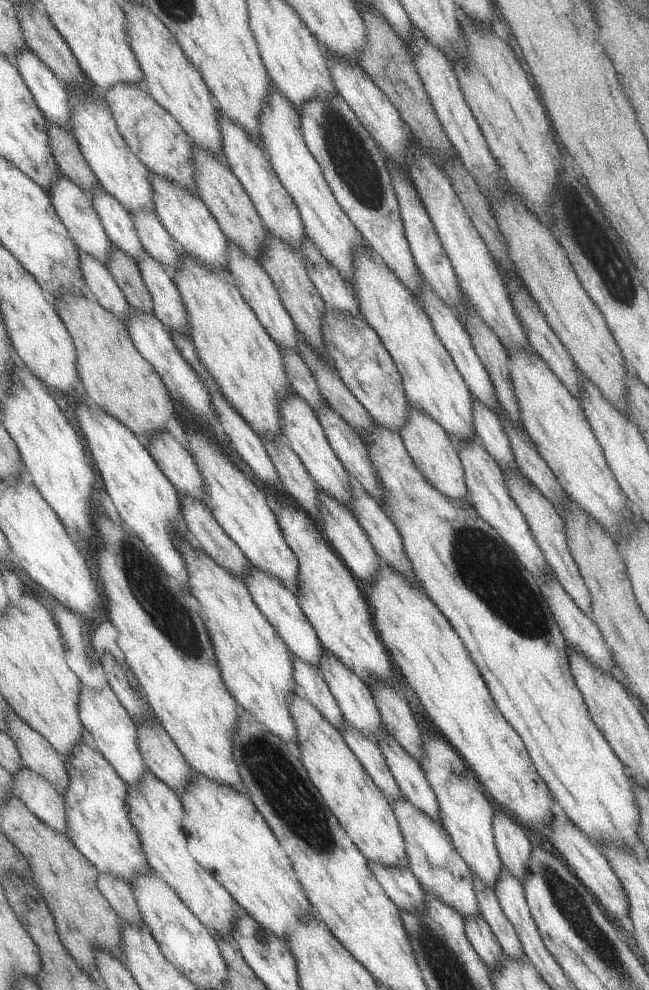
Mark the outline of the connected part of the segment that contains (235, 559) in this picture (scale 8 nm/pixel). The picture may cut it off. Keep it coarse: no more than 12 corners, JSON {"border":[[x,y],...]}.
{"border":[[183,498],[190,540],[238,576],[250,564],[196,498]]}

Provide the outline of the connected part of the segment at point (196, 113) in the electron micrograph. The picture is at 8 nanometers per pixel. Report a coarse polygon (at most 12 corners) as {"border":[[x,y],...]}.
{"border":[[122,2],[147,94],[222,158],[219,108],[170,30]]}

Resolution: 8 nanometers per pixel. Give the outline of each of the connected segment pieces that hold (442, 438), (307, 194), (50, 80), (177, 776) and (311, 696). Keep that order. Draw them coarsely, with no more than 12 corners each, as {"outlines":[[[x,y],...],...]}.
{"outlines":[[[410,406],[399,434],[414,466],[468,506],[456,445]],[[270,83],[260,138],[304,233],[352,290],[369,248]],[[29,49],[14,64],[47,122],[73,133],[65,84]],[[137,724],[148,770],[180,794],[192,768],[159,724]],[[293,656],[296,695],[336,730],[345,719],[319,669]]]}

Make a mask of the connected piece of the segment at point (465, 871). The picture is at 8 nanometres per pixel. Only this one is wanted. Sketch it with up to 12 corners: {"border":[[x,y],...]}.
{"border":[[400,798],[391,806],[407,868],[425,894],[480,916],[474,876],[446,830]]}

